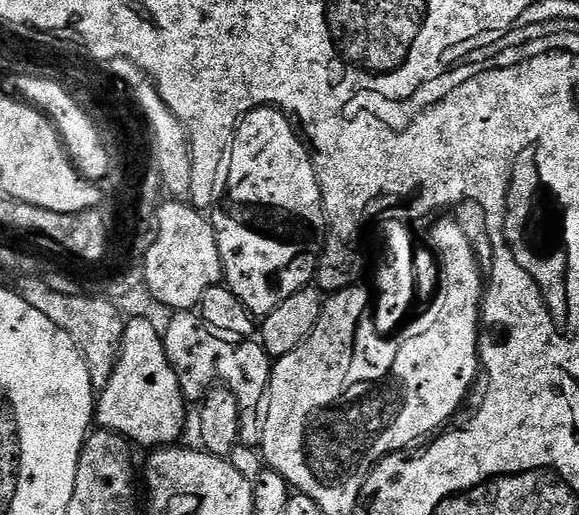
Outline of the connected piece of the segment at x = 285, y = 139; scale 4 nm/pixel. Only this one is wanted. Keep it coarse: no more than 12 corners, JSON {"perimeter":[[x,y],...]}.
{"perimeter":[[256,107],[227,155],[223,283],[266,317],[327,238],[314,156]]}

